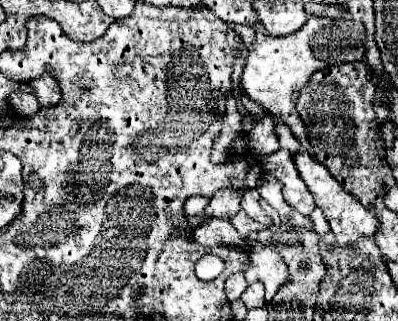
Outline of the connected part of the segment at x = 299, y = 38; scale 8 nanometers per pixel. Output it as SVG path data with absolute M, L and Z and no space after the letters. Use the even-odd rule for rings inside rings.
M308 16L308 22L294 34L272 38L268 34L256 32L256 44L246 56L246 66L242 74L244 92L258 102L268 114L282 118L294 136L300 140L304 150L310 150L310 140L306 136L306 126L296 112L298 92L306 88L310 76L330 64L362 62L366 54L366 28L360 20L352 18L326 18Z

